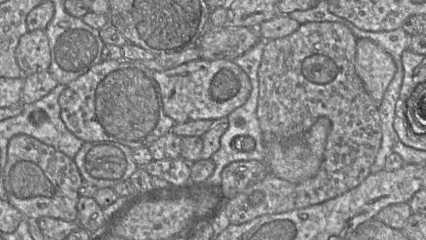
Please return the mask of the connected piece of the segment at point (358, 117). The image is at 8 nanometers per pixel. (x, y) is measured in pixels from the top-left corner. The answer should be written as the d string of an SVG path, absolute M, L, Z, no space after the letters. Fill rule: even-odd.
M306 22L290 35L265 41L258 70L259 96L257 117L264 148L270 143L287 143L302 136L320 117L327 117L331 128L323 160L317 173L298 183L278 178L271 172L227 201L226 217L231 224L243 224L258 216L288 212L322 203L358 186L370 173L382 140L377 104L369 96L355 72L357 38L339 22Z

